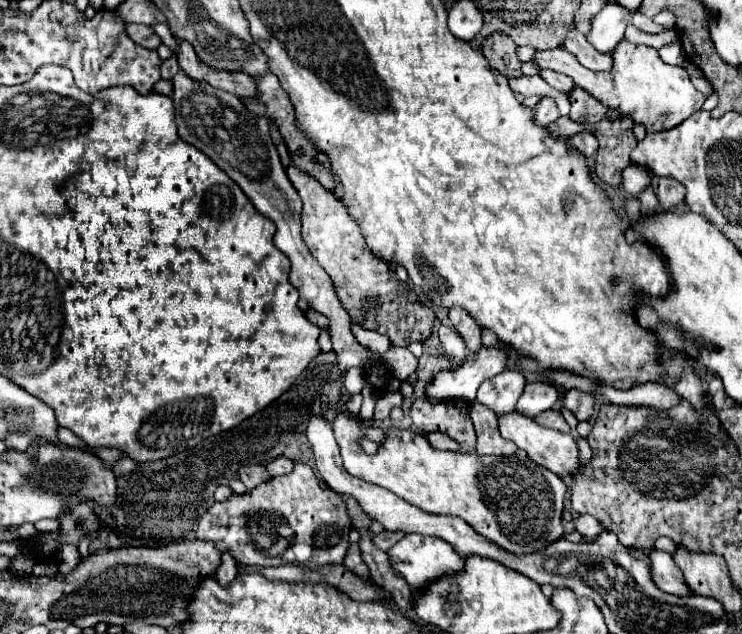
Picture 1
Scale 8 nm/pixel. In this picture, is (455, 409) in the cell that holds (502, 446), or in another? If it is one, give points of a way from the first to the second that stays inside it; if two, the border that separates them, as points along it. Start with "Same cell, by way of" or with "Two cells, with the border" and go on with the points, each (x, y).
Two cells, with the border (471, 403), (469, 415), (476, 431), (476, 452)

